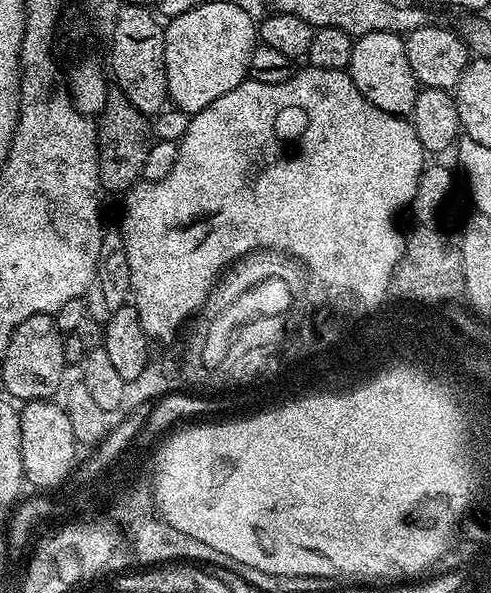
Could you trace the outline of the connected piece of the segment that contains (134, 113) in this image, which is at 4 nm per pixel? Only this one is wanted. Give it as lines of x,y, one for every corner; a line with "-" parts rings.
117,87
107,94
103,112
97,117
99,135
99,183
104,190
122,194
142,178
145,155
153,144
151,121
148,114
137,111

